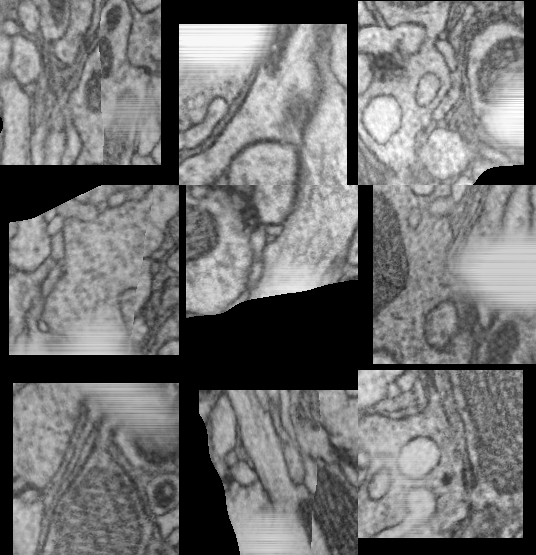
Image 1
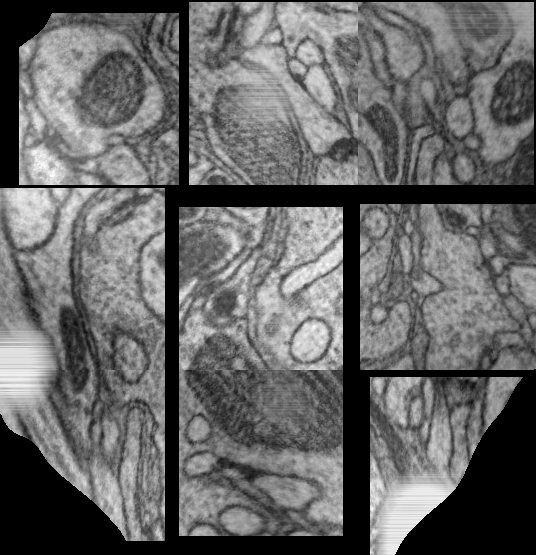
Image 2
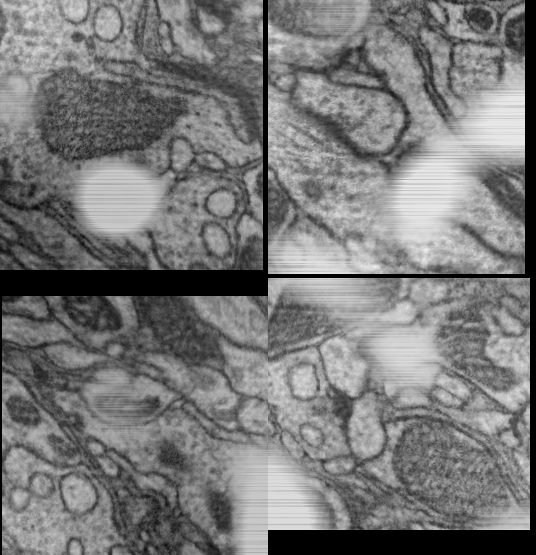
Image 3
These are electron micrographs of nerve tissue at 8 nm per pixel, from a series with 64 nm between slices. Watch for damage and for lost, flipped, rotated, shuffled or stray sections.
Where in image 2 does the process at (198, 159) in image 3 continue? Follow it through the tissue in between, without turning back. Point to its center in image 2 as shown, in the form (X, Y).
(291, 493)

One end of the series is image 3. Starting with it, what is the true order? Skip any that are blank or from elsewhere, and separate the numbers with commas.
3, 1, 2

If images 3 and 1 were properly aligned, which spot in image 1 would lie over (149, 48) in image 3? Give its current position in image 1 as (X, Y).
(423, 396)

